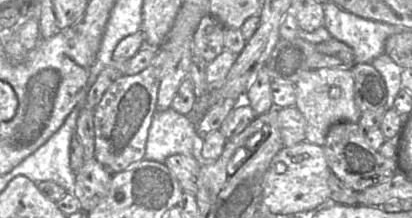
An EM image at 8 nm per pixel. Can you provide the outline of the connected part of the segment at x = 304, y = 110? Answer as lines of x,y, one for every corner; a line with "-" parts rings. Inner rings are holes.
352,68
308,69
295,83
296,107
306,120
306,141
323,146
332,125
338,122
358,122
362,116
355,103

